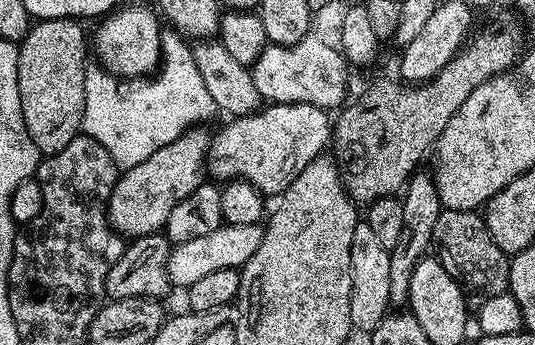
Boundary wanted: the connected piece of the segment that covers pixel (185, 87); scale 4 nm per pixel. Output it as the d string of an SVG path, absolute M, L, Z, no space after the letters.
M168 28L160 36L160 64L151 76L121 80L115 74L99 64L89 65L86 69L86 108L84 109L83 133L89 134L98 144L110 152L114 164L126 171L134 168L134 164L142 164L158 148L166 148L166 144L174 144L185 132L197 124L204 124L207 118L217 117L218 111L214 104L214 96L202 82L198 72L198 64L194 64L192 46L175 30Z

